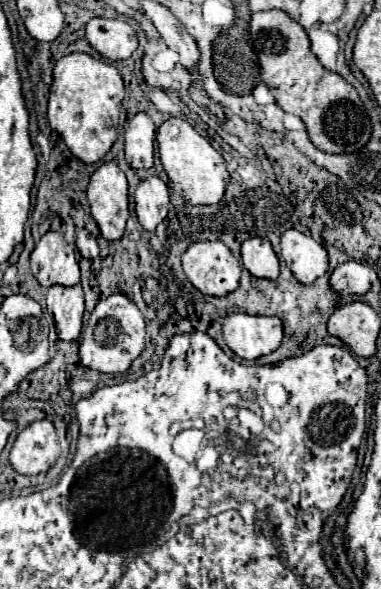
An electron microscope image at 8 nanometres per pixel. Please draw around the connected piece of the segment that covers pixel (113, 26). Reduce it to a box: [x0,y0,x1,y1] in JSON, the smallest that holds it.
[86,19,138,61]

